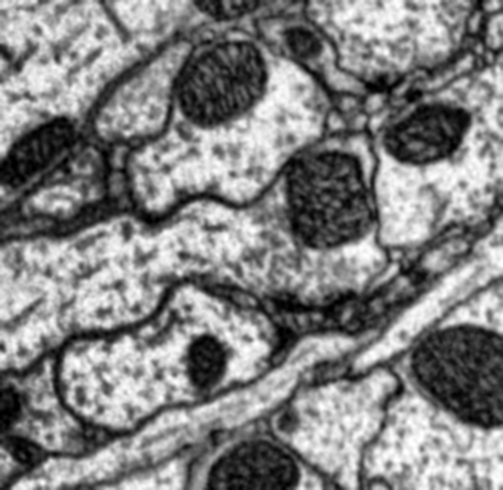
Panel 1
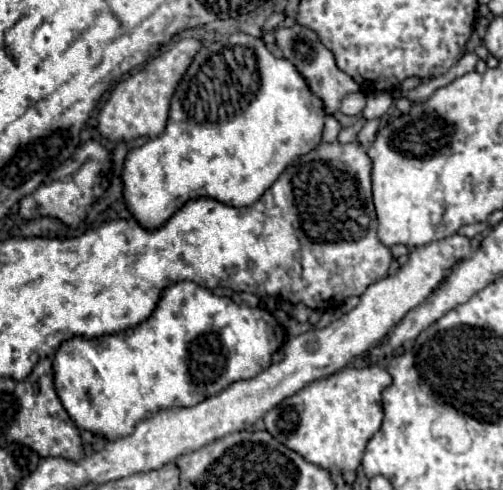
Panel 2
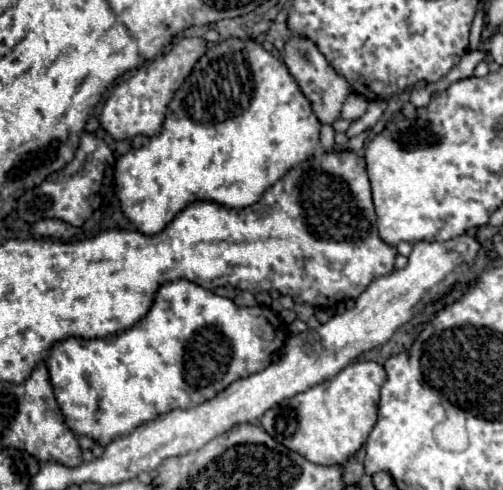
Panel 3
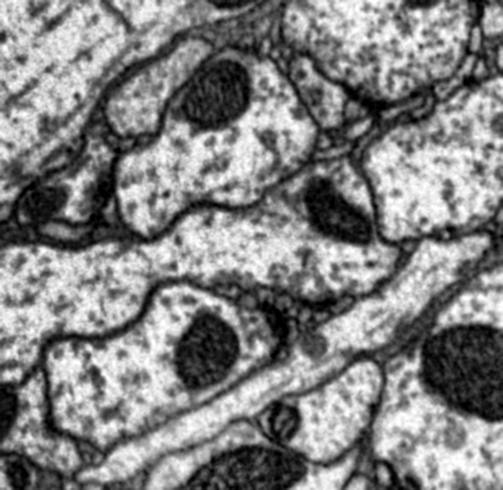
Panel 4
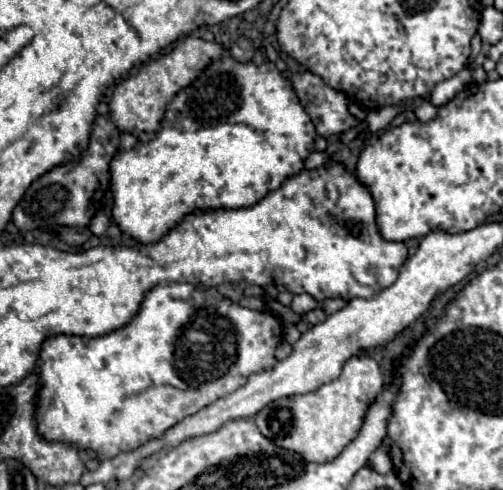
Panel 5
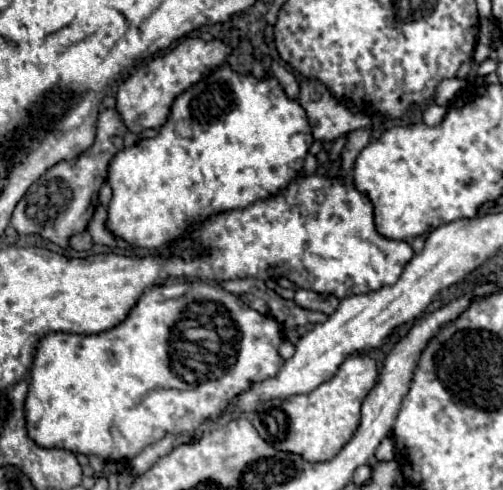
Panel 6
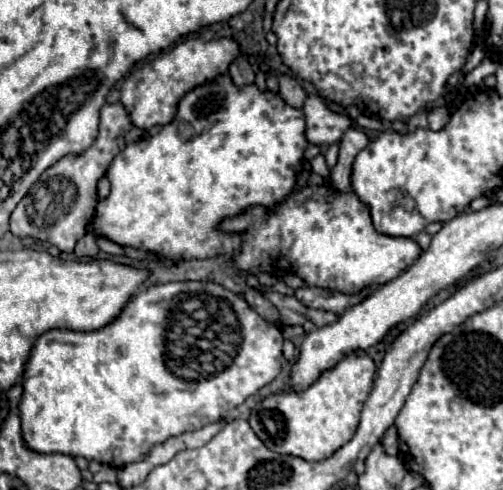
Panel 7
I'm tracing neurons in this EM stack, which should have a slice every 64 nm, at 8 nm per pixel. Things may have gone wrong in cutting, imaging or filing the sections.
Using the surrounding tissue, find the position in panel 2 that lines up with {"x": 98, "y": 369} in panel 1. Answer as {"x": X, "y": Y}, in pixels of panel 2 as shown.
{"x": 98, "y": 369}

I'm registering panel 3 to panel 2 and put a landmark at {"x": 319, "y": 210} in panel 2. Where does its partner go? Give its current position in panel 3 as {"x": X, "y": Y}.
{"x": 319, "y": 210}

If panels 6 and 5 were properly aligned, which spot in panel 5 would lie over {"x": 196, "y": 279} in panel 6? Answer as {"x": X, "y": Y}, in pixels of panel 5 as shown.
{"x": 196, "y": 279}

